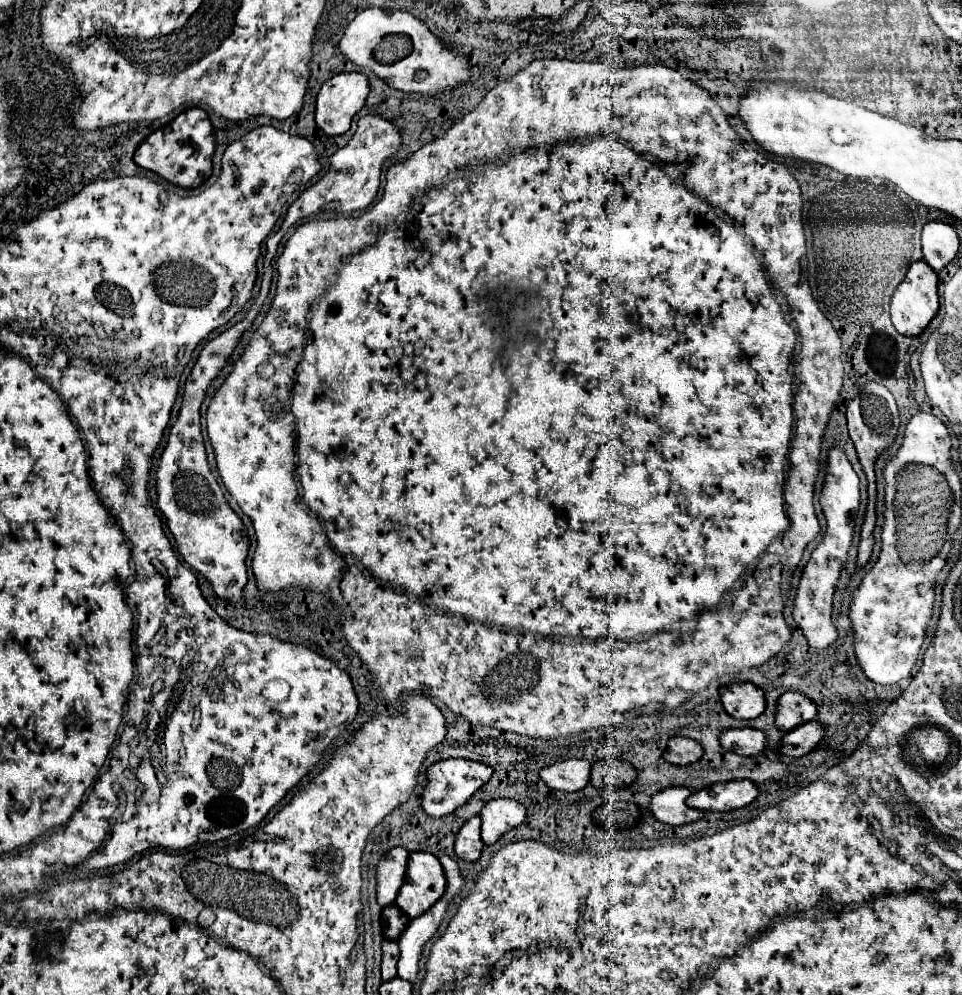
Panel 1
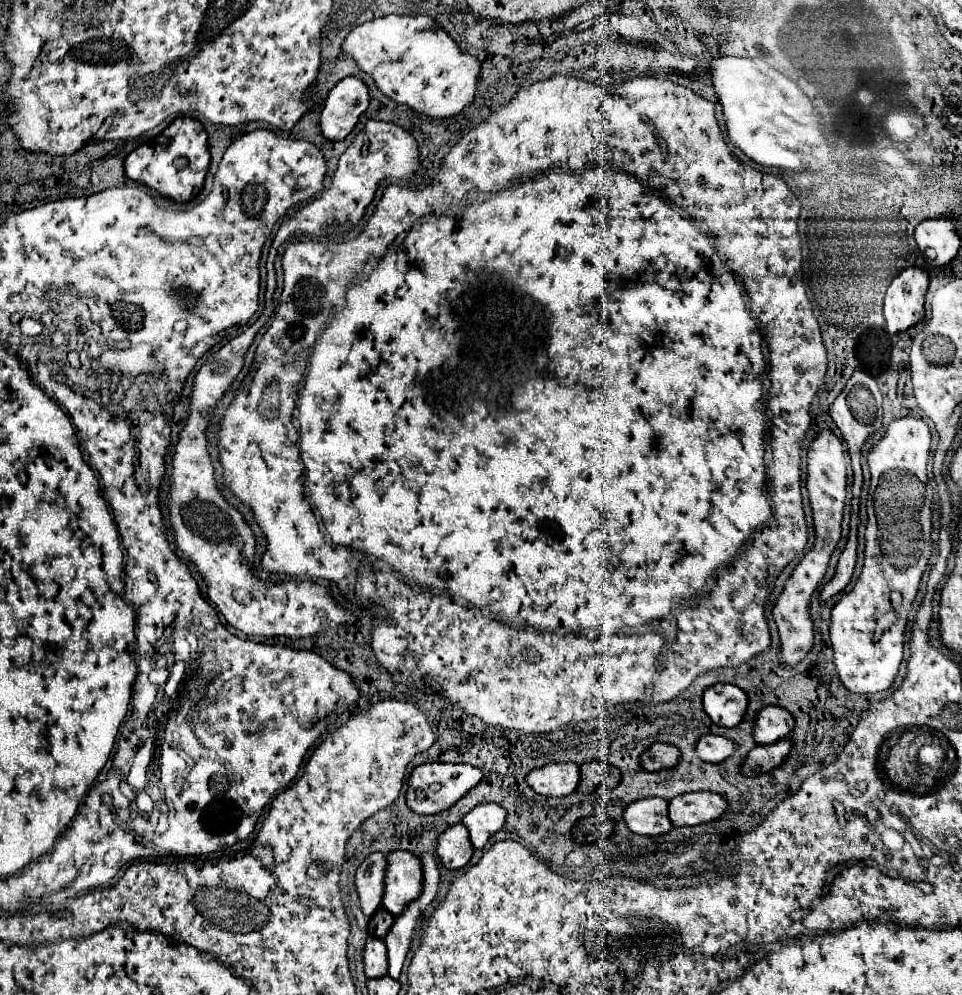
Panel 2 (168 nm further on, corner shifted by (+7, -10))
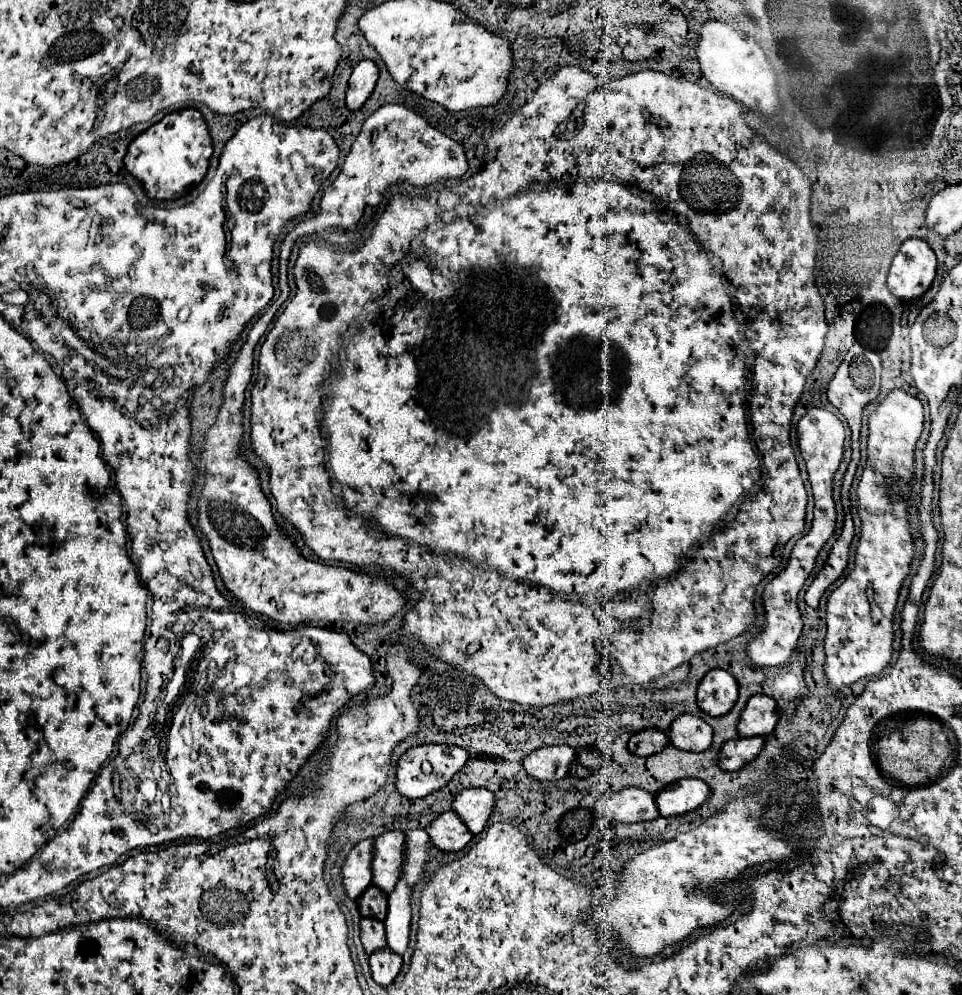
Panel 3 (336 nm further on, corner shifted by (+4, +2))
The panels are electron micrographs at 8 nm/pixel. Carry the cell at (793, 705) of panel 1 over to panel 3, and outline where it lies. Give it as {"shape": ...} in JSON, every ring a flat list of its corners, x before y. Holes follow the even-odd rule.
{"shape":[[751,696,745,706,747,708,741,712,741,724,737,728,739,736,751,738,751,736,771,734,779,720,779,710,775,700,769,696]]}

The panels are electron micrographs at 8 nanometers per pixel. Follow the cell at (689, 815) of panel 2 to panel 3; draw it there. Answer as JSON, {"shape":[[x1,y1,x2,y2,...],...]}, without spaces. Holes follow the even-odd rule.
{"shape":[[685,778,677,780,677,784,669,784,669,788,663,788,655,794,657,808,663,818,669,816,681,816,689,810,695,810,709,798,709,786,701,780]]}

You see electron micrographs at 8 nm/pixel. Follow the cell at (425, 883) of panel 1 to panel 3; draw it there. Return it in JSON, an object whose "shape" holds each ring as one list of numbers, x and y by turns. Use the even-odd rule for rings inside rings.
{"shape":[[391,830,373,838,373,884,379,886,383,892,391,892,401,876,403,844,405,834,401,830]]}

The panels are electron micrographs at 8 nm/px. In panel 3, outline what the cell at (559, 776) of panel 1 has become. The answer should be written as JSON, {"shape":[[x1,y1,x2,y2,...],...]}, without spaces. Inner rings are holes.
{"shape":[[543,746,525,756,523,768,537,780,559,780,565,778,575,760,571,746]]}

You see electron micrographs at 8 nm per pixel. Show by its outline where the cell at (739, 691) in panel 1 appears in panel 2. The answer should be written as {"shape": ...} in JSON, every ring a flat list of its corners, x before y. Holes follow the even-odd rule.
{"shape":[[714,684,704,692,704,710,714,724,734,728,744,720,748,708,746,692,732,684]]}

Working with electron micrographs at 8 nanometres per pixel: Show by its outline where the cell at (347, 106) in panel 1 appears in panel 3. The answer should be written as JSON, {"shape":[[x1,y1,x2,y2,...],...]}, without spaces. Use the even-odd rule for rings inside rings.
{"shape":[[361,60,351,78,349,78,349,88,347,88,347,108,349,110,359,110,365,100,371,96,375,84,377,84,377,78,379,78,379,68,373,60]]}

